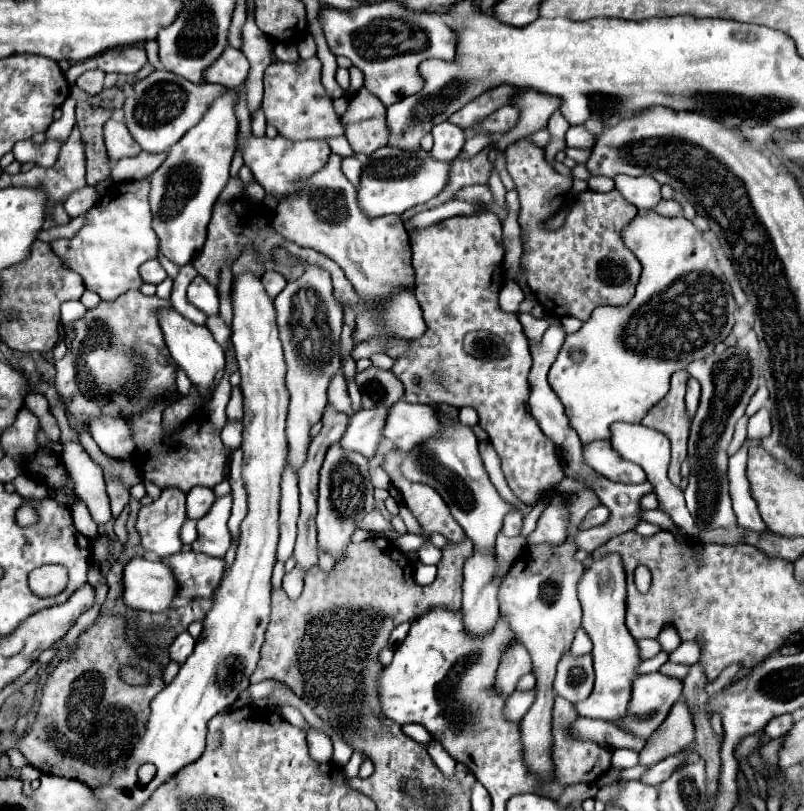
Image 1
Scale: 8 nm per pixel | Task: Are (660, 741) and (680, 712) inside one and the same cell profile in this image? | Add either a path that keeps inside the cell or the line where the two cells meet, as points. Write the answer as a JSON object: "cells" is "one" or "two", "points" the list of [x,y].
{"cells":"one","points":[[675,727]]}

